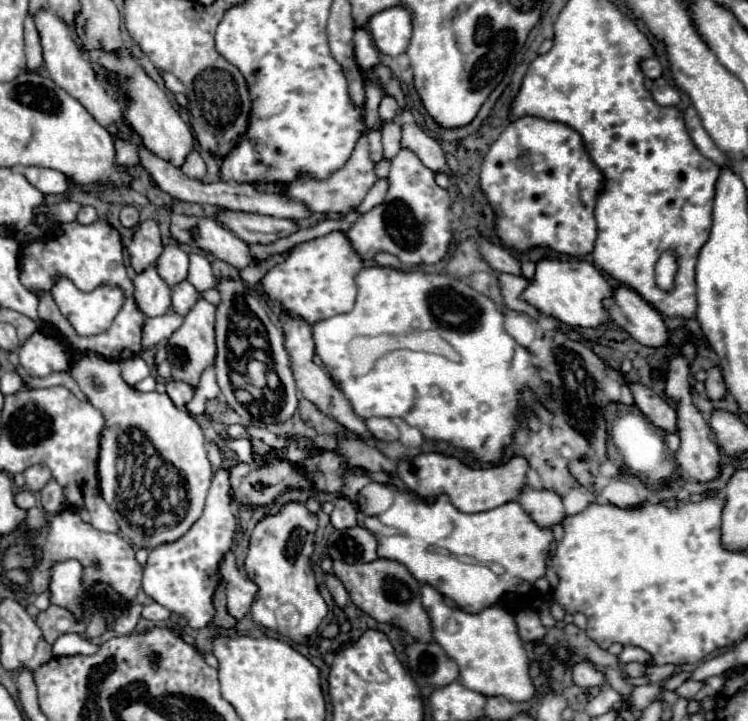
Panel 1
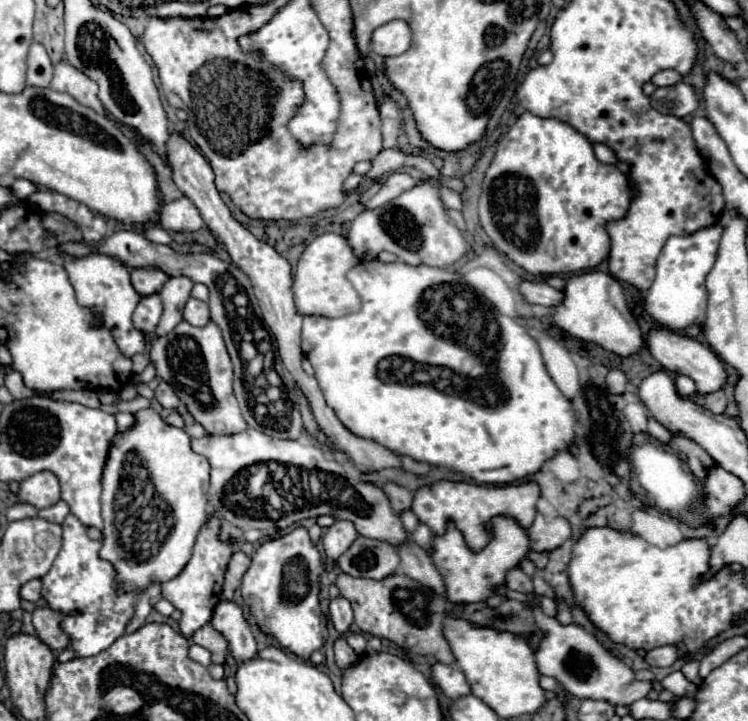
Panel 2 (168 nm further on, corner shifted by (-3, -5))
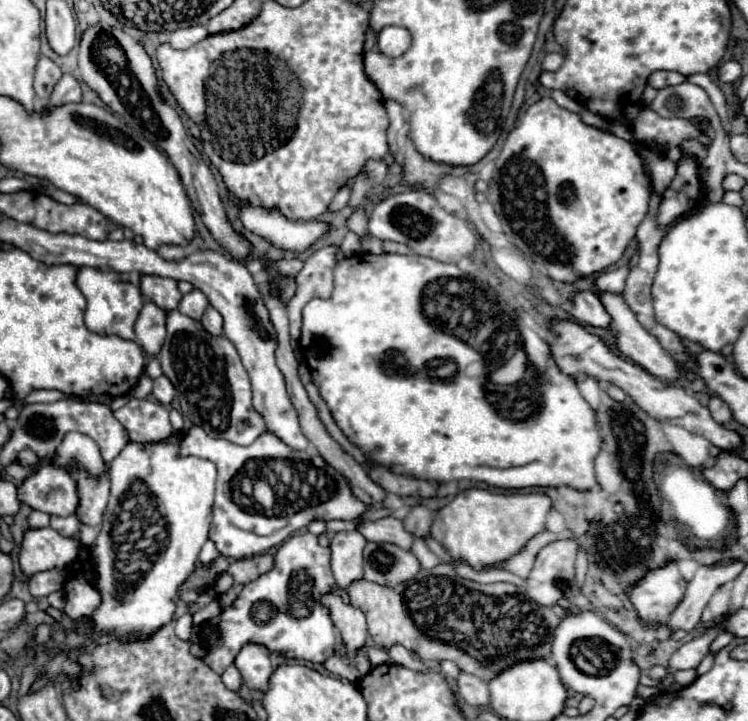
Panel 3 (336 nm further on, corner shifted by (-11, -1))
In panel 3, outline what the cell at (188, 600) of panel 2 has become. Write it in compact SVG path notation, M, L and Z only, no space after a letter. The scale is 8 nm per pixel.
M185 616L185 618L181 618L181 620L175 622L175 634L179 638L189 640L191 638L191 632L193 632L193 620L191 620L191 616Z

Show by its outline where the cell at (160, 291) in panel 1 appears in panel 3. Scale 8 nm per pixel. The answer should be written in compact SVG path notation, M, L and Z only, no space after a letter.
M145 302L145 306L139 312L139 318L135 322L135 334L137 334L137 342L141 344L141 348L155 356L165 340L165 320L167 320L167 312L159 306L155 306L155 302Z

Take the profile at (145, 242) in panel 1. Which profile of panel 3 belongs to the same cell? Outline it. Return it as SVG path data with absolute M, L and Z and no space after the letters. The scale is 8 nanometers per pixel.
M141 276L141 292L145 300L155 302L165 310L177 308L181 300L181 292L177 288L177 280L161 278L161 276Z

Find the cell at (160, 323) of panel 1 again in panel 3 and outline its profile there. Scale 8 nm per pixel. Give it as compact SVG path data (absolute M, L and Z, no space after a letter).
M193 290L189 294L185 294L177 306L177 310L189 318L195 318L195 320L201 320L205 308L207 308L207 296L199 290Z

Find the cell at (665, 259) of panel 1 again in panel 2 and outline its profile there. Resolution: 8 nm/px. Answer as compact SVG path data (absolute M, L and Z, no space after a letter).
M715 222L713 226L705 226L689 236L671 236L659 258L657 258L657 274L655 280L645 294L645 312L655 320L657 326L685 332L689 326L703 326L707 318L707 288L705 278L715 264L719 242L721 242L723 226Z

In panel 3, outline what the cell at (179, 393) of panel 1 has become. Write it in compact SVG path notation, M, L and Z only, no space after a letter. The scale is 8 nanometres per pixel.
M159 376L153 382L153 396L165 406L169 406L175 400L175 388L173 388L173 384L171 384L171 380L167 376Z

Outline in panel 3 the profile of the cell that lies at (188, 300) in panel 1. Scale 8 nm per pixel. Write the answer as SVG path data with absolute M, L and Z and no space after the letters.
M207 306L205 314L201 318L201 324L213 336L219 336L223 332L223 318L221 318L221 314L213 306Z

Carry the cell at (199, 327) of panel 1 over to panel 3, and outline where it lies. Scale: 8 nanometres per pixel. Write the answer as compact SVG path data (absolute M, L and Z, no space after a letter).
M171 310L167 314L167 338L157 354L163 374L173 382L181 412L213 438L225 438L247 446L265 432L263 418L251 406L251 384L247 370L227 336L211 336L201 322Z

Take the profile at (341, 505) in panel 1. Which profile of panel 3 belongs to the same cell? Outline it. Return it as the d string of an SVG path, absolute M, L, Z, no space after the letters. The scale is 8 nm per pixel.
M359 530L337 532L331 540L331 570L339 588L363 578L363 548L367 540Z

